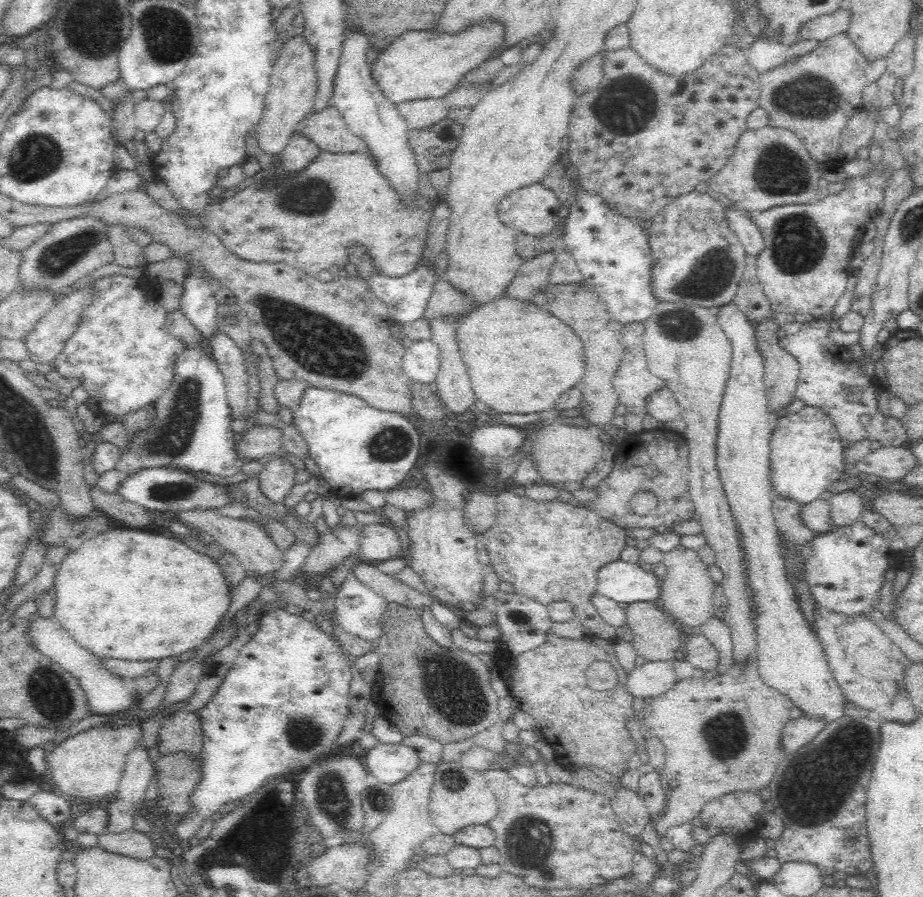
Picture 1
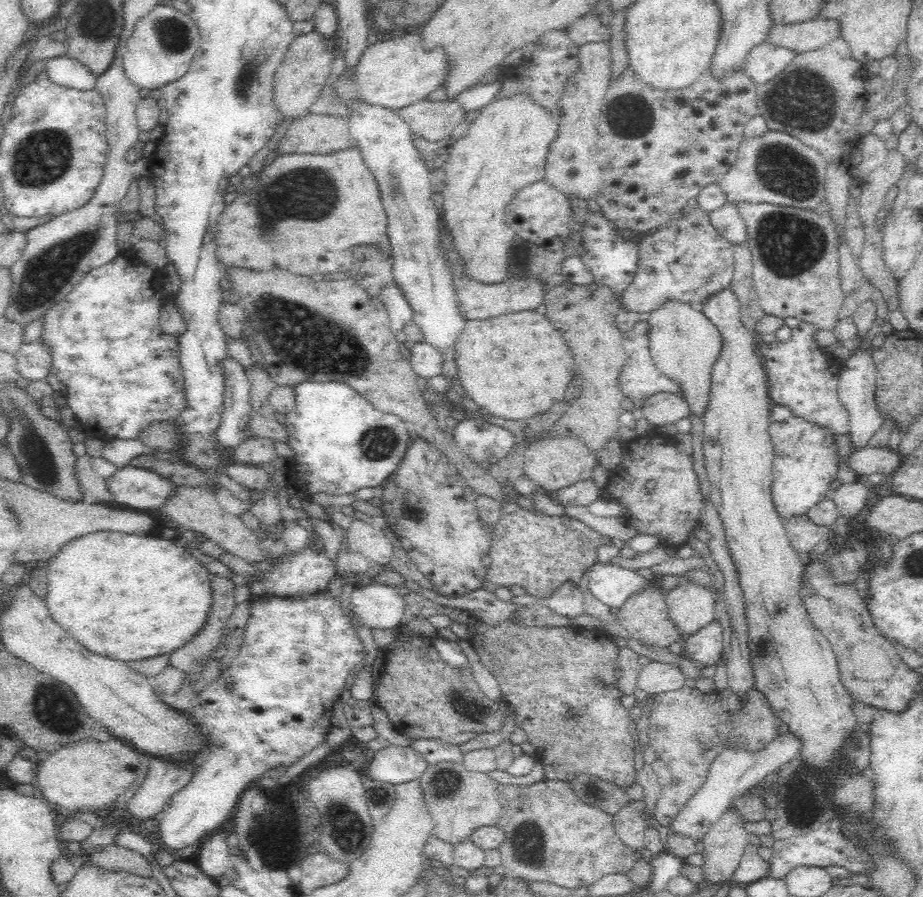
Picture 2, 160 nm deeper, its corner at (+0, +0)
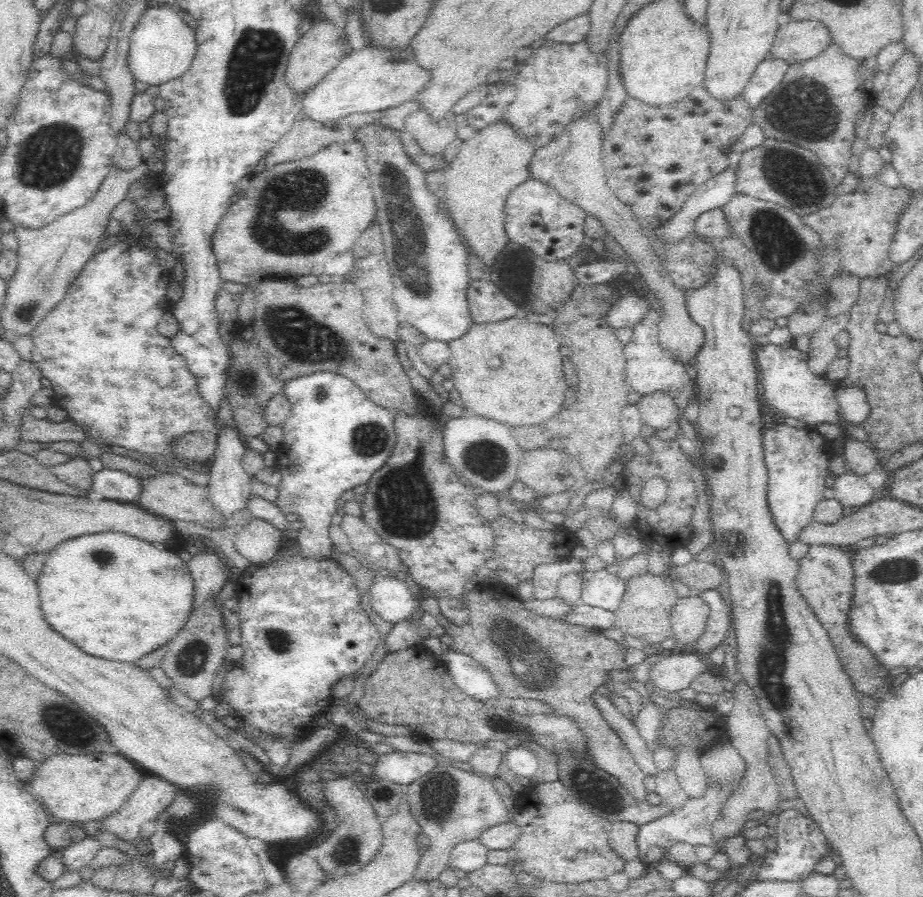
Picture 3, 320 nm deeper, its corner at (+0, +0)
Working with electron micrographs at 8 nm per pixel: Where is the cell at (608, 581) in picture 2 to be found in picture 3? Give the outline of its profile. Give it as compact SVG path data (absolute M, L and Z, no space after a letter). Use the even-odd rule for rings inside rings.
M604 569L584 570L579 576L581 603L610 612L618 609L626 591L626 581L614 574L608 574Z

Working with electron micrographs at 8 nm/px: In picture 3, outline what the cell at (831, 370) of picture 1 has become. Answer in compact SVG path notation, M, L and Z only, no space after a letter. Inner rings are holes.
M795 337L782 345L768 343L756 344L756 360L760 368L759 380L762 383L762 400L767 406L776 408L784 417L797 418L806 422L808 426L831 422L840 424L843 419L840 415L839 404L835 397L836 383L830 382L825 376L816 376L809 372L808 355L796 349Z

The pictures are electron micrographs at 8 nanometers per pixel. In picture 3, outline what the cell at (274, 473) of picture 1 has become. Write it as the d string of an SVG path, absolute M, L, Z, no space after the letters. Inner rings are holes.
M253 517L240 525L233 544L244 559L262 564L276 555L282 536L272 523Z

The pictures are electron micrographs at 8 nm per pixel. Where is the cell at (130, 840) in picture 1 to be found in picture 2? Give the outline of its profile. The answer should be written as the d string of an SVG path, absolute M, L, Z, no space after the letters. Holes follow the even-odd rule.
M110 844L94 850L86 859L90 864L106 871L122 871L138 875L138 877L152 877L152 866L143 853L121 848L116 844Z

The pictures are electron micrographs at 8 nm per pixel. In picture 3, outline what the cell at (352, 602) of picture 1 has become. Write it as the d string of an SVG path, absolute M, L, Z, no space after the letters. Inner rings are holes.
M377 576L370 588L370 602L379 616L391 623L410 618L418 606L409 586L398 578Z

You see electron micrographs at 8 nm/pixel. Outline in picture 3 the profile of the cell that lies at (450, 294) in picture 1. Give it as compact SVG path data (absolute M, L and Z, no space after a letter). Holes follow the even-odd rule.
M472 277L466 292L470 316L476 324L506 320L522 312L486 277L483 280L473 280Z

